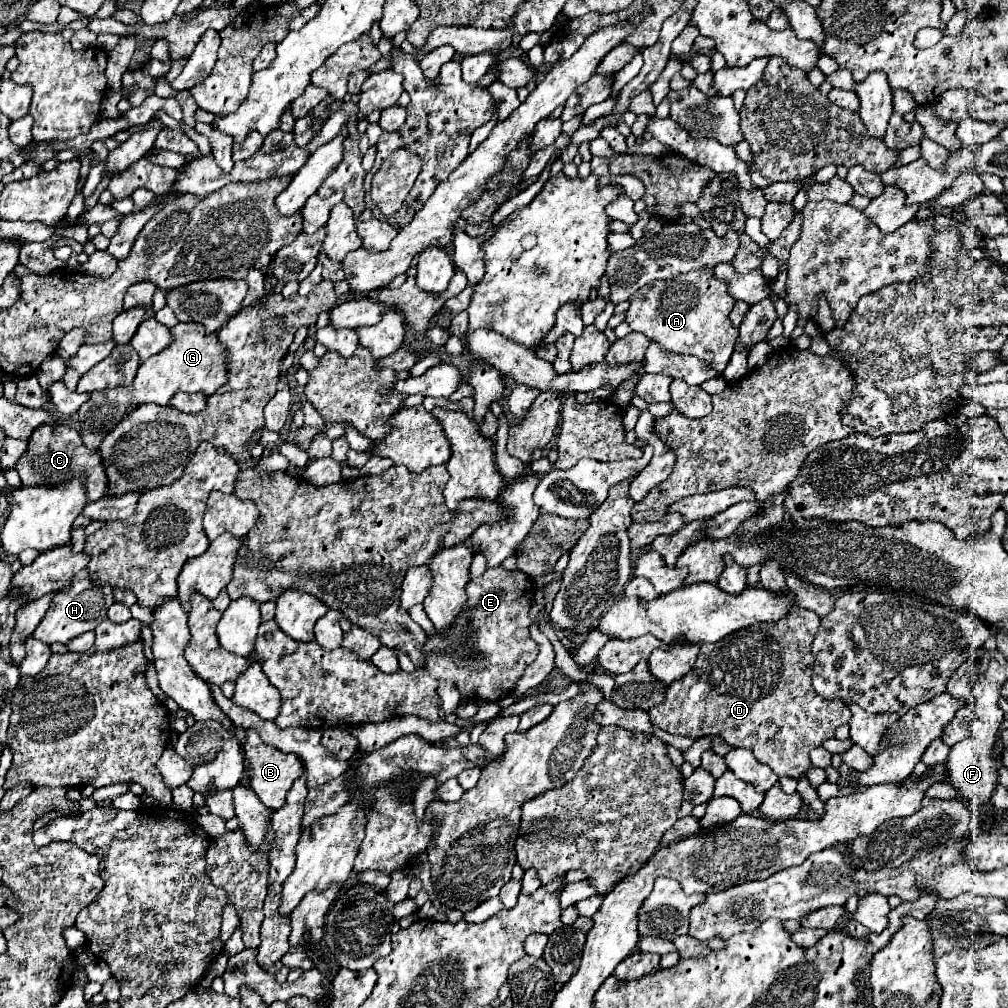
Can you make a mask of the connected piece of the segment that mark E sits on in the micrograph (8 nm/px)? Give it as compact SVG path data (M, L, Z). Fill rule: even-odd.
M490 568L482 576L472 578L466 584L468 600L464 608L468 610L470 618L470 632L464 638L464 644L460 648L462 654L446 652L446 654L424 654L424 666L416 668L414 672L392 672L384 674L380 672L372 662L358 660L354 652L346 648L336 650L324 650L316 640L312 642L298 642L290 640L274 620L262 622L256 636L256 652L262 662L262 670L268 676L268 680L280 690L282 706L280 716L274 720L278 728L288 726L300 726L300 728L334 728L334 726L354 726L362 722L384 722L394 716L418 716L424 720L438 720L440 718L440 696L436 692L438 684L442 680L452 680L458 688L460 696L464 700L486 700L486 702L500 702L502 698L510 696L518 680L522 678L524 670L534 662L538 656L536 642L528 636L530 626L530 608L534 602L536 586L534 582L520 570L506 570Z

